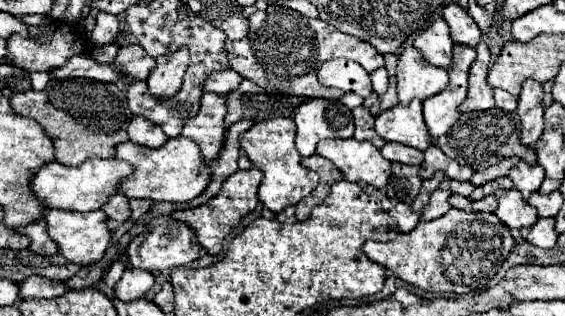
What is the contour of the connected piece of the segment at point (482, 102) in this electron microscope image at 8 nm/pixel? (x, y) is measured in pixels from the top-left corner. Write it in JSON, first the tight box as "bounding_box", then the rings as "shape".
{"bounding_box":[458,42,494,112],"shape":[[[484,42],[476,46],[478,58],[470,66],[470,78],[468,78],[468,96],[458,108],[460,112],[474,112],[474,110],[490,110],[494,108],[494,98],[492,98],[492,86],[486,82],[488,74],[488,64],[490,64],[490,50]]]}

